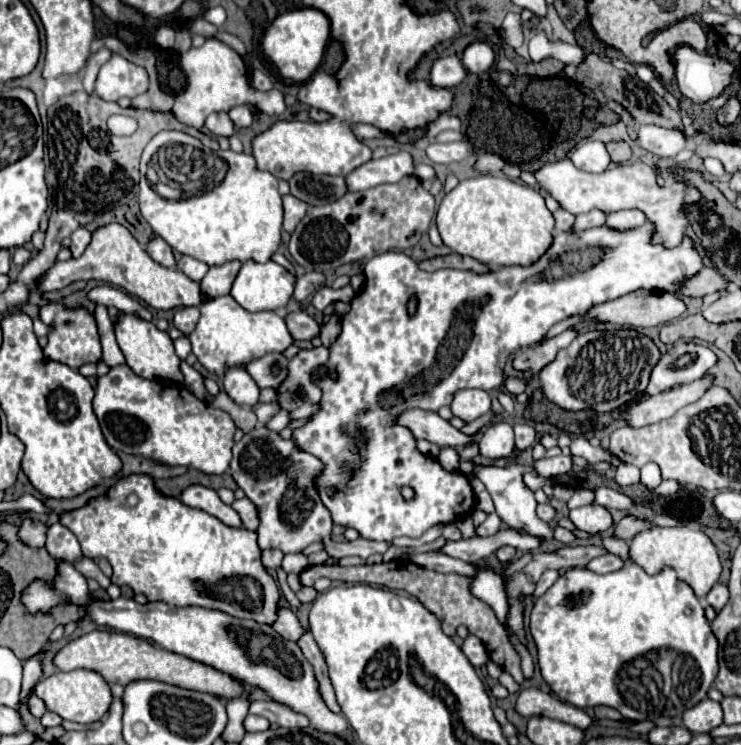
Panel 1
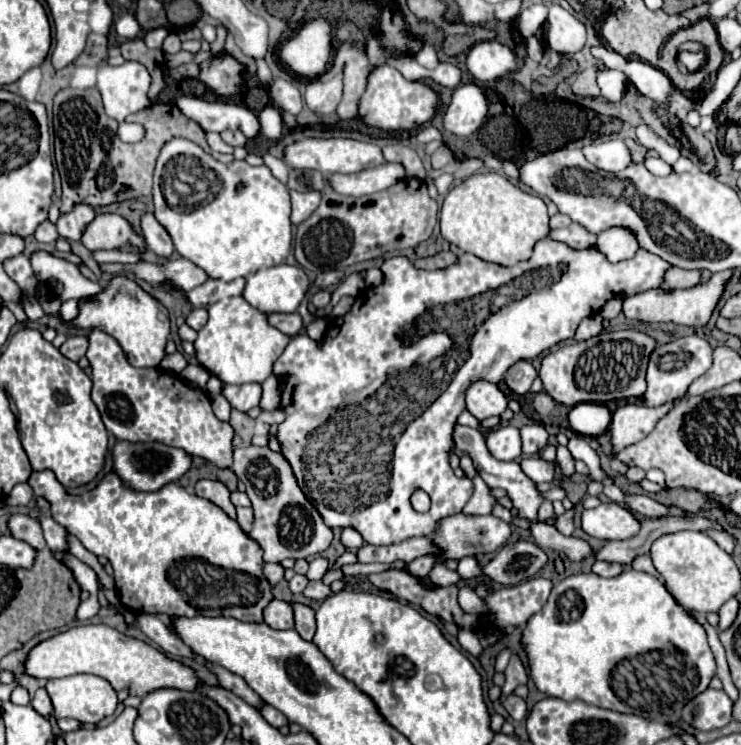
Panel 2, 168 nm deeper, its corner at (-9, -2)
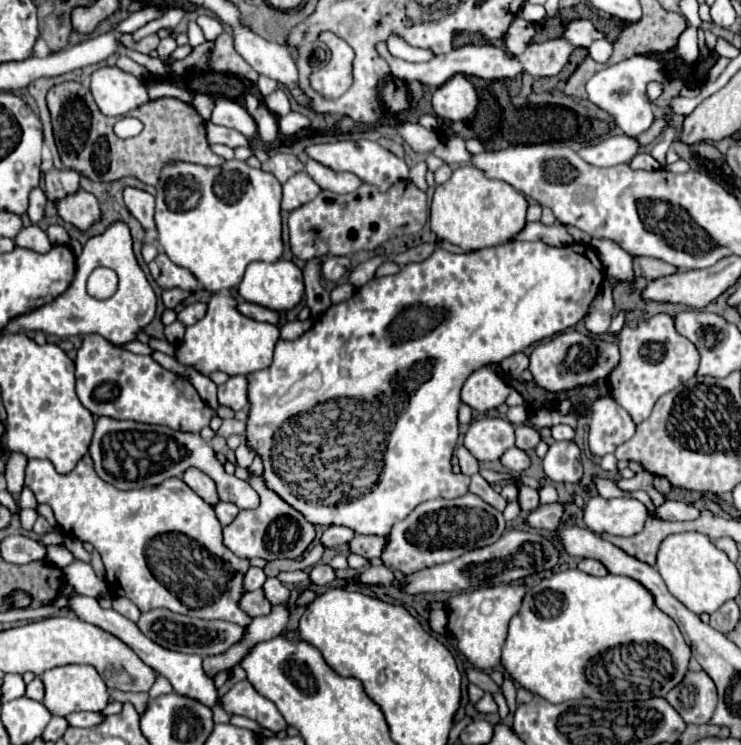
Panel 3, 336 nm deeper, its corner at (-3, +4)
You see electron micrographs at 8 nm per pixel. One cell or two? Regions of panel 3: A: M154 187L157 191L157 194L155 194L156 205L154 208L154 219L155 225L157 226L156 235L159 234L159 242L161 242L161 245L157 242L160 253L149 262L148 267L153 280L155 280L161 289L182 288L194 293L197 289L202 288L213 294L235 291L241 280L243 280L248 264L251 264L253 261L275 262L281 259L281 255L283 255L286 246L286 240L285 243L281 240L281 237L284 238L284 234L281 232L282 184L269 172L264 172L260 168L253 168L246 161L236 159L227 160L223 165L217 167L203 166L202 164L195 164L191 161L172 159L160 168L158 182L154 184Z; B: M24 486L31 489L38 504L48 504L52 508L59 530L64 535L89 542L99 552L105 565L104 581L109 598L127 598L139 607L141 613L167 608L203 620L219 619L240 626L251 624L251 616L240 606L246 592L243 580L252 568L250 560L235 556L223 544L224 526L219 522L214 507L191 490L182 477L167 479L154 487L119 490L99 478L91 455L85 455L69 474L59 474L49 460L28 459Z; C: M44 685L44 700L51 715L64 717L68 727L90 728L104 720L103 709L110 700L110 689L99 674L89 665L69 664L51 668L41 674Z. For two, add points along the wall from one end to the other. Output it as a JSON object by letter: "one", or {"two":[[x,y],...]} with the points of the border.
{"A":{"two":[[160,250],[175,263],[186,267],[201,287]]},"B":"one","C":{"two":[[101,713],[77,710],[63,716]]}}

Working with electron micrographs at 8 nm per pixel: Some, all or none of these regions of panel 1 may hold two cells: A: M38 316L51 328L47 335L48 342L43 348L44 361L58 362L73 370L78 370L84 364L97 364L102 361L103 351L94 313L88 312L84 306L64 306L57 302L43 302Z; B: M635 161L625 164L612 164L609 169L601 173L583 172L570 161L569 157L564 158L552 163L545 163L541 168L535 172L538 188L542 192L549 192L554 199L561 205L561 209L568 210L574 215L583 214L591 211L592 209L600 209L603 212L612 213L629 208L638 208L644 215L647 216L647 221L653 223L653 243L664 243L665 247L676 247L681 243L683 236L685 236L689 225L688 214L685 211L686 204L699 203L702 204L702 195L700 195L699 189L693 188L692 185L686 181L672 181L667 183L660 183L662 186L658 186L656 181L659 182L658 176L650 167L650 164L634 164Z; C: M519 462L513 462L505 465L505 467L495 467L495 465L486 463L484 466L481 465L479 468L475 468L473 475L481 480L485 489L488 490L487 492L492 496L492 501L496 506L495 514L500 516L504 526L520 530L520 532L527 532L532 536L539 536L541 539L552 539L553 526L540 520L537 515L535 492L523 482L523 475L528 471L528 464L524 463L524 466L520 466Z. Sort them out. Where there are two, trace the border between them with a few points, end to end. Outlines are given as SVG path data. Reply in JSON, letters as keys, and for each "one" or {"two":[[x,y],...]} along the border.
{"A":"one","B":"one","C":"one"}

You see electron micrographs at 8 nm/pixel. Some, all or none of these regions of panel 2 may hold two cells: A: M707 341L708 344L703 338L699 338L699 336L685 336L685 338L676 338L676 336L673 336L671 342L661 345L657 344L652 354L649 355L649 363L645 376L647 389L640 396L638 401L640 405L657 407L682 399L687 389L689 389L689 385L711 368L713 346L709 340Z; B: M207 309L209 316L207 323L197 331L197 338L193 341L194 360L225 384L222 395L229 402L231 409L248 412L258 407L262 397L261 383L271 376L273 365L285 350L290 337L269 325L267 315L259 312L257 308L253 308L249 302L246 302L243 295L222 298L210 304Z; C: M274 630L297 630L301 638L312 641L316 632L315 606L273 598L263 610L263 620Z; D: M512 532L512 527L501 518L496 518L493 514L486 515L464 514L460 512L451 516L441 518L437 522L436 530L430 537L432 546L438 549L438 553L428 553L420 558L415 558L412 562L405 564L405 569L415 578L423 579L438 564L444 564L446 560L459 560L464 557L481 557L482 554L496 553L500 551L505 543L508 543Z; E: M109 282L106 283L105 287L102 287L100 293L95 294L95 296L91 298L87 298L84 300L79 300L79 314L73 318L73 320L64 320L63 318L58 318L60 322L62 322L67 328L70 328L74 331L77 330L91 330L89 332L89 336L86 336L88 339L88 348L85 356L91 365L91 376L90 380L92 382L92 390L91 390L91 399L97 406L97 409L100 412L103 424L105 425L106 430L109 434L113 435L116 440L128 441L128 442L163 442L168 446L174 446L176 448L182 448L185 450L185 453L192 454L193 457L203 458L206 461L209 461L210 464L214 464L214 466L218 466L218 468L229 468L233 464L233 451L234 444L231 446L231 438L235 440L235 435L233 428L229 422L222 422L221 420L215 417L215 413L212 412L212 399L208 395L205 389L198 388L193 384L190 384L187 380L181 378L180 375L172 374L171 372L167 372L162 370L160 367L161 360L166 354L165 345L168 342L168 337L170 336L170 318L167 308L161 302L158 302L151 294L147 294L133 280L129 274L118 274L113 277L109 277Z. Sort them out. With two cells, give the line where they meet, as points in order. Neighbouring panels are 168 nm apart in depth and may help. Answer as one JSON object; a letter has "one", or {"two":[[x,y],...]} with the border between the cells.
{"A":"one","B":{"two":[[225,385],[227,383],[237,384],[245,382],[255,382],[260,385]]},"C":{"two":[[287,603],[292,608],[294,628]]},"D":"one","E":{"two":[[91,330],[101,329],[108,333],[132,365],[159,367]]}}

